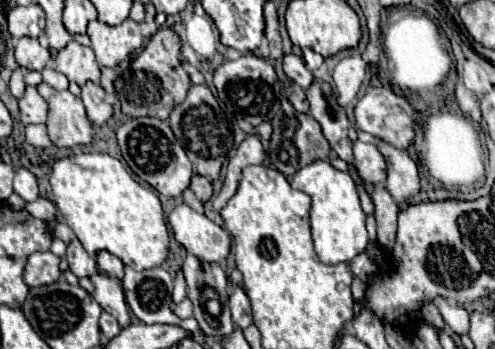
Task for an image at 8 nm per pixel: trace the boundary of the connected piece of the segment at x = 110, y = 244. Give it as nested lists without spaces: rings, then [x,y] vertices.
[[[84,152],[60,158],[52,164],[50,184],[54,192],[54,204],[62,214],[62,220],[74,230],[86,252],[96,254],[100,250],[108,250],[134,270],[150,270],[168,260],[168,232],[158,194],[134,180],[120,160],[100,152]]]

